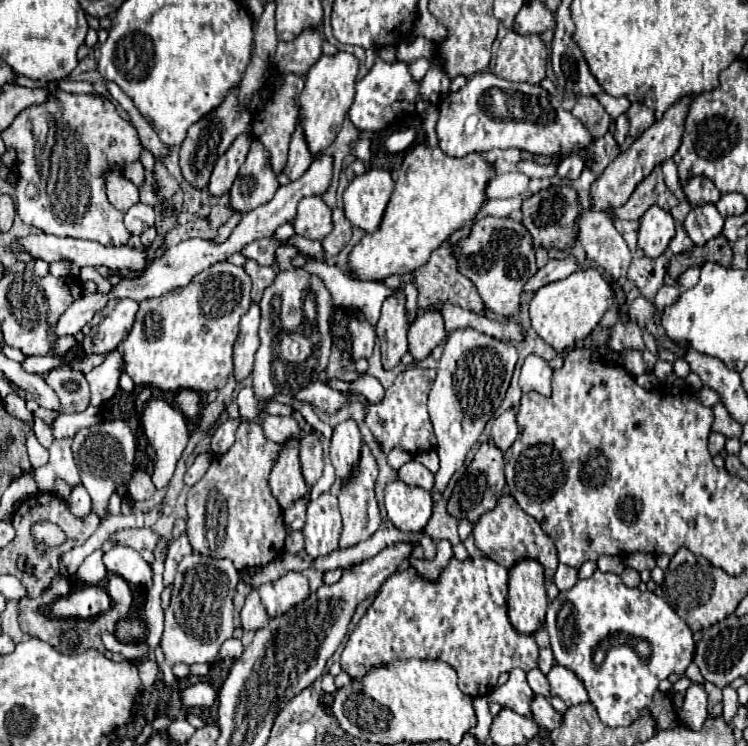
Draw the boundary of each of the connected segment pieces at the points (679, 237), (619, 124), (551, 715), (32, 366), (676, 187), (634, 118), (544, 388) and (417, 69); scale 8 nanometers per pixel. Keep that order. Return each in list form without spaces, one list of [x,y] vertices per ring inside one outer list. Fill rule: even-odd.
[[[682,226],[676,228],[676,236],[670,240],[668,250],[672,250],[674,254],[682,254],[682,252],[690,252],[694,248],[694,242],[688,238],[688,234],[684,232]]]
[[[624,112],[624,114],[620,114],[620,116],[614,120],[614,124],[616,124],[614,138],[616,138],[616,142],[624,144],[626,136],[628,136],[628,118],[626,118],[626,112]]]
[[[536,696],[532,700],[532,714],[534,714],[534,722],[548,728],[548,730],[554,730],[558,726],[562,726],[562,714],[556,712],[550,704],[548,698],[544,696]]]
[[[30,356],[24,360],[24,368],[34,374],[44,374],[60,364],[62,364],[62,358],[52,358],[52,356]]]
[[[668,158],[668,160],[662,164],[662,174],[664,174],[666,186],[676,194],[676,198],[678,198],[680,202],[684,202],[684,200],[686,200],[686,194],[684,194],[682,188],[680,188],[678,172],[676,172],[676,166],[674,166],[674,160],[672,160],[672,158]]]
[[[634,102],[628,110],[628,116],[630,116],[630,136],[632,138],[638,138],[644,130],[648,130],[652,124],[654,124],[654,110],[640,104],[640,102]]]
[[[530,354],[520,372],[520,388],[522,392],[536,390],[542,396],[550,396],[550,378],[552,378],[552,368],[546,364],[544,358]]]
[[[418,58],[410,64],[410,72],[416,80],[422,80],[422,76],[428,72],[428,68],[430,68],[430,60],[426,60],[426,58]]]

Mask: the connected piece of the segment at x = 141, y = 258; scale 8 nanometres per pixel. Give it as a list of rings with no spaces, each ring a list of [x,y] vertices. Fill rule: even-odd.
[[[30,234],[26,238],[18,240],[20,246],[46,262],[56,262],[56,260],[68,260],[78,266],[108,266],[108,268],[126,268],[130,272],[144,270],[148,266],[148,250],[146,248],[134,248],[134,246],[102,246],[100,242],[92,240],[76,240],[76,238],[60,238],[52,234]]]

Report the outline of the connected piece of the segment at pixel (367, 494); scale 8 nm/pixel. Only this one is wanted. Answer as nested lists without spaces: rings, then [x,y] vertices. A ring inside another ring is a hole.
[[[362,444],[362,458],[360,458],[360,464],[352,476],[352,480],[344,482],[340,486],[340,514],[342,514],[342,522],[344,522],[344,528],[342,528],[342,536],[340,536],[340,550],[344,548],[350,548],[362,540],[368,540],[382,524],[382,518],[380,518],[380,510],[378,510],[378,504],[376,504],[376,498],[374,498],[374,482],[376,482],[376,460],[372,458],[370,454],[370,448],[366,444]]]

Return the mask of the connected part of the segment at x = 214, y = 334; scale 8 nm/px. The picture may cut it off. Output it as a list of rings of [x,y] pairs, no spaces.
[[[218,262],[196,276],[188,286],[172,290],[160,298],[150,298],[140,302],[134,326],[128,338],[122,342],[124,370],[138,386],[154,386],[164,392],[194,390],[194,392],[212,392],[226,384],[232,374],[232,346],[238,336],[238,324],[242,314],[252,304],[252,280],[242,266],[230,262]]]

